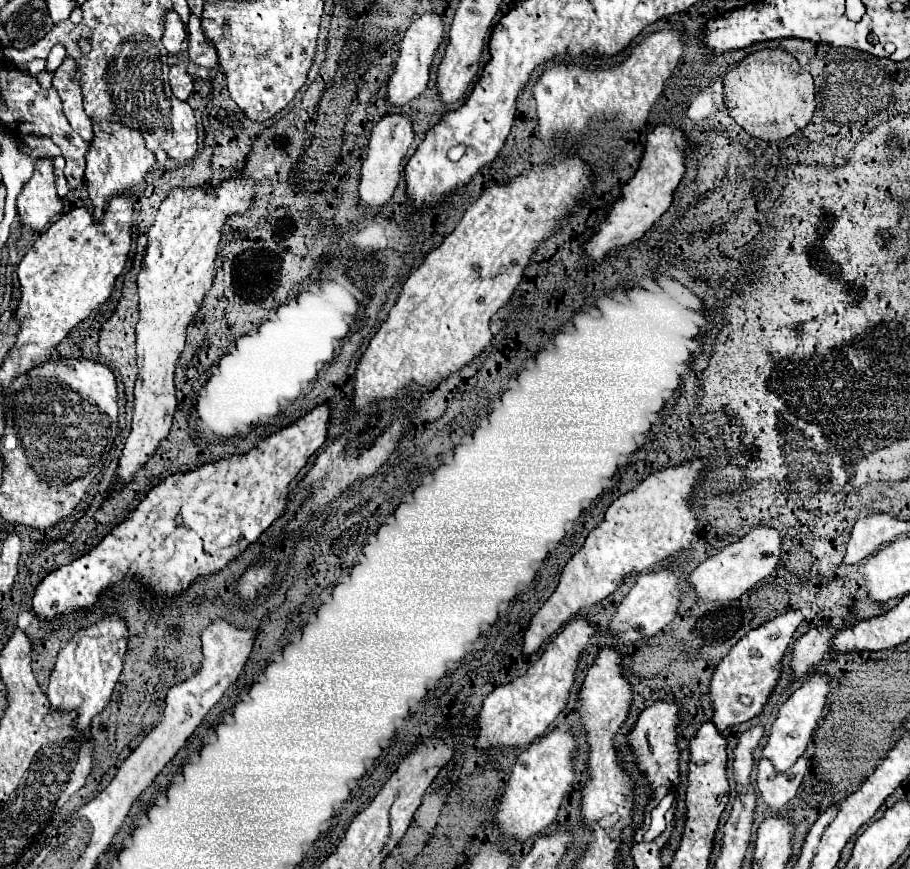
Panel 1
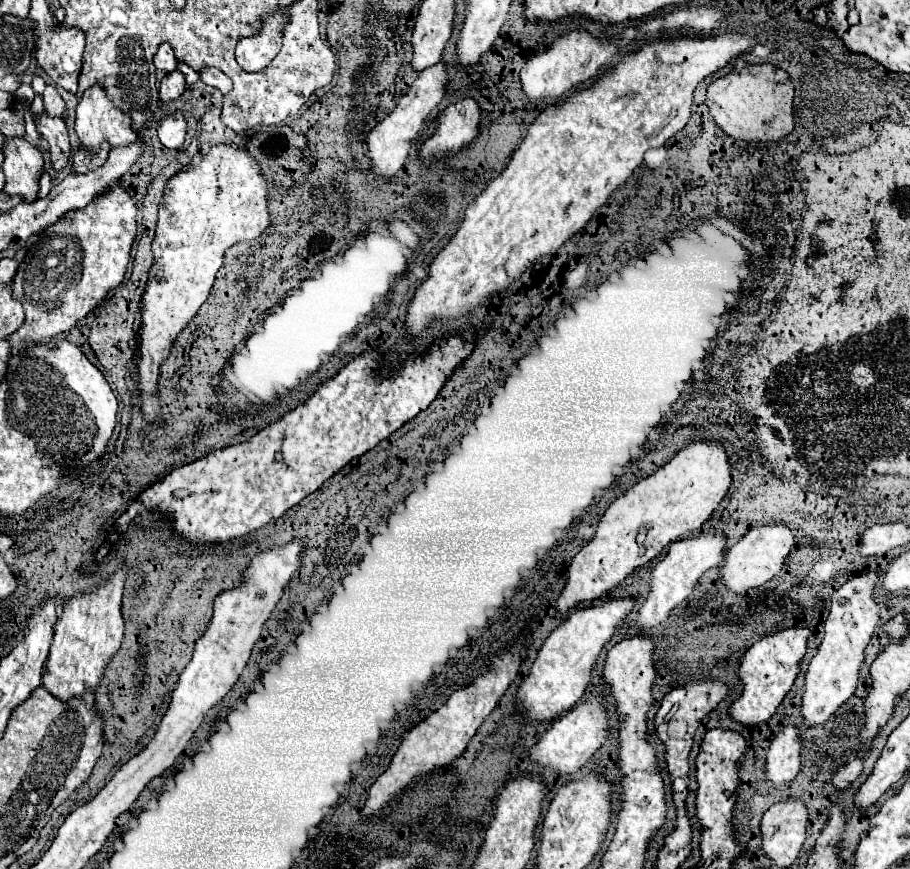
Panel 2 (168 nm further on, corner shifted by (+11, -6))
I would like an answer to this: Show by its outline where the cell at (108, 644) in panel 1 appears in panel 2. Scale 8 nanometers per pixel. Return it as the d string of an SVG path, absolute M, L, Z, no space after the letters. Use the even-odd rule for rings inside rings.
M122 562L110 578L84 594L78 594L64 602L58 622L54 626L54 640L50 646L48 674L42 678L42 686L48 688L58 700L70 700L74 696L82 696L86 688L96 688L102 680L104 668L110 662L110 656L120 648L124 634L122 620L122 590L126 580L126 566Z

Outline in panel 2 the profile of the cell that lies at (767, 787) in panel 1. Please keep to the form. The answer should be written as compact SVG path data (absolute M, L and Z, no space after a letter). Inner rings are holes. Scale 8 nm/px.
M786 726L776 738L766 754L766 776L770 786L788 784L800 770L800 750L802 738L796 726Z

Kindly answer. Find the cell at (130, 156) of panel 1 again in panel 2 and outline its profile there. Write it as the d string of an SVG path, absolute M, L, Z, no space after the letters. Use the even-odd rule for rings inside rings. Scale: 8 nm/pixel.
M94 84L90 88L84 90L84 94L80 96L78 108L76 108L76 134L82 142L82 146L100 146L104 140L110 142L110 146L128 146L130 142L134 142L134 138L138 136L132 130L132 118L130 114L124 114L106 94L102 84Z

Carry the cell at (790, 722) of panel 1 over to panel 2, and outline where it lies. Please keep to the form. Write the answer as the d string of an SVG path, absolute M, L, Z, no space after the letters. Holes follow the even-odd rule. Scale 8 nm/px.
M866 572L866 574L858 574L854 578L850 578L840 590L834 592L832 596L832 606L830 606L830 614L826 620L826 636L818 648L818 654L812 658L808 674L806 674L806 692L802 698L802 718L806 722L806 726L816 726L826 722L848 698L854 696L856 688L860 686L860 666L864 662L864 650L868 646L868 642L874 636L874 628L878 626L880 620L880 606L876 602L874 596L874 584L878 580L880 572Z

